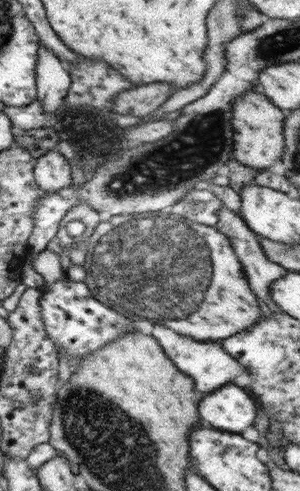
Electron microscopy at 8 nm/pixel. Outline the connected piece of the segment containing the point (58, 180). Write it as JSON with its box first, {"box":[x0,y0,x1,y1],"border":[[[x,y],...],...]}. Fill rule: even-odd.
{"box":[34,147,72,194],"border":[[[55,147],[35,159],[34,178],[43,193],[50,194],[72,184],[71,166]]]}

